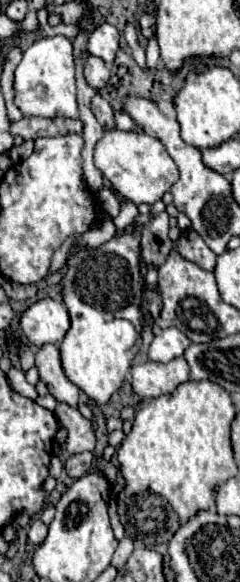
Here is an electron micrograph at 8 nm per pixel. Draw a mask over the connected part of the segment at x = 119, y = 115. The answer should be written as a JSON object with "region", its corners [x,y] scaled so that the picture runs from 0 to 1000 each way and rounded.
{"region":[[[475,192],[475,210],[483,210],[483,220],[492,223],[567,223],[583,227],[592,220],[567,220],[567,213],[550,213],[550,203],[542,199],[517,199],[517,192]]]}

